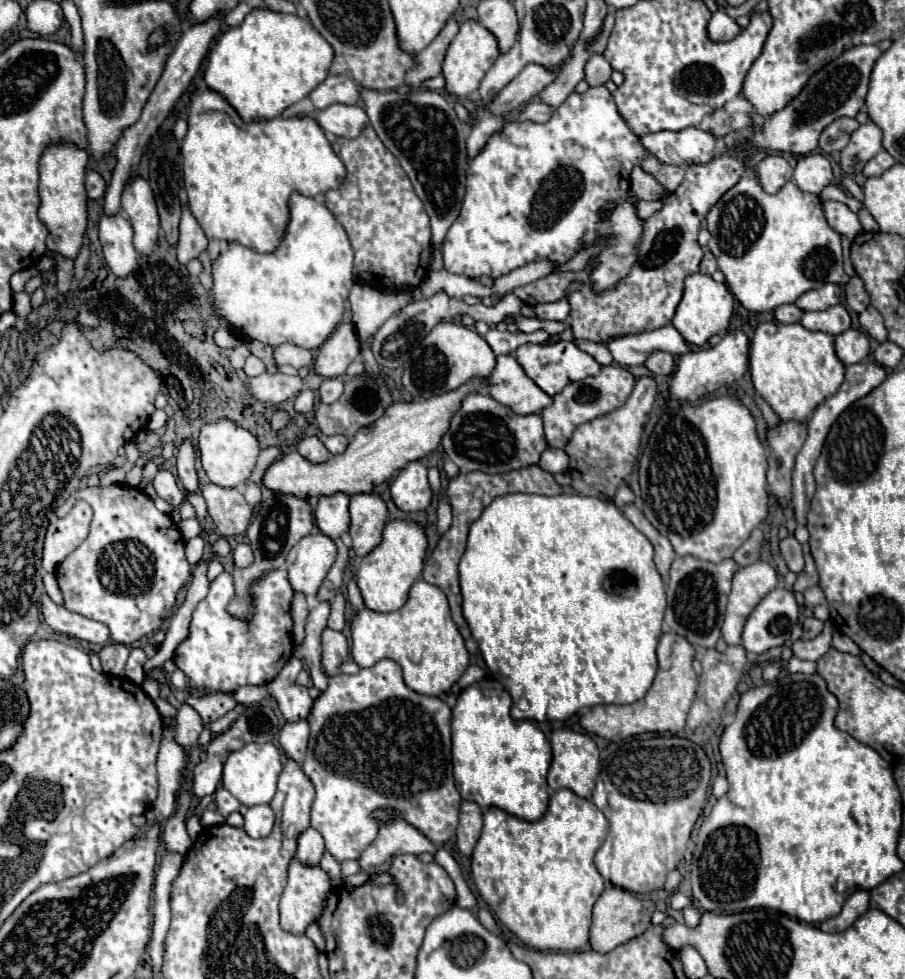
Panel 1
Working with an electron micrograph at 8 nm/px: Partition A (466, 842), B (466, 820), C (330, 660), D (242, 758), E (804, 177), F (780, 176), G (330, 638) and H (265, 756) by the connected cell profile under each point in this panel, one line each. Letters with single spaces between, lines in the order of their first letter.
A B
C G
D H
E
F

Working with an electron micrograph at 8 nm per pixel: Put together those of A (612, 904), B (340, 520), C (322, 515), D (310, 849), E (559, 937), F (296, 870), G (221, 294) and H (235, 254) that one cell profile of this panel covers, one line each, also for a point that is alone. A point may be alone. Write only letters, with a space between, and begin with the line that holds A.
A
B C
D
E
F
G H

